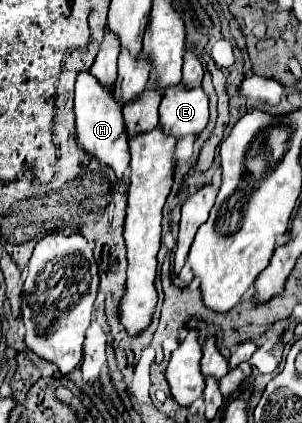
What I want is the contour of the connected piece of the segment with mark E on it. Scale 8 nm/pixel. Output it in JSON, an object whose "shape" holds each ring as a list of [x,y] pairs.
{"shape":[[[174,86],[174,88],[168,88],[164,92],[164,98],[160,102],[160,108],[158,108],[158,128],[164,132],[164,134],[172,134],[174,138],[184,138],[188,134],[192,136],[198,136],[206,122],[208,122],[208,96],[204,94],[202,88],[194,88],[194,90],[186,90],[182,86]]]}

